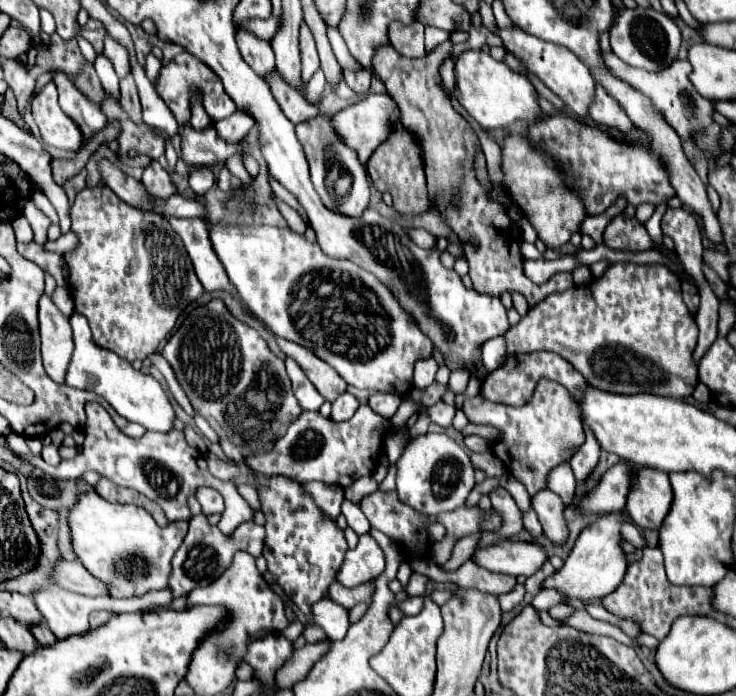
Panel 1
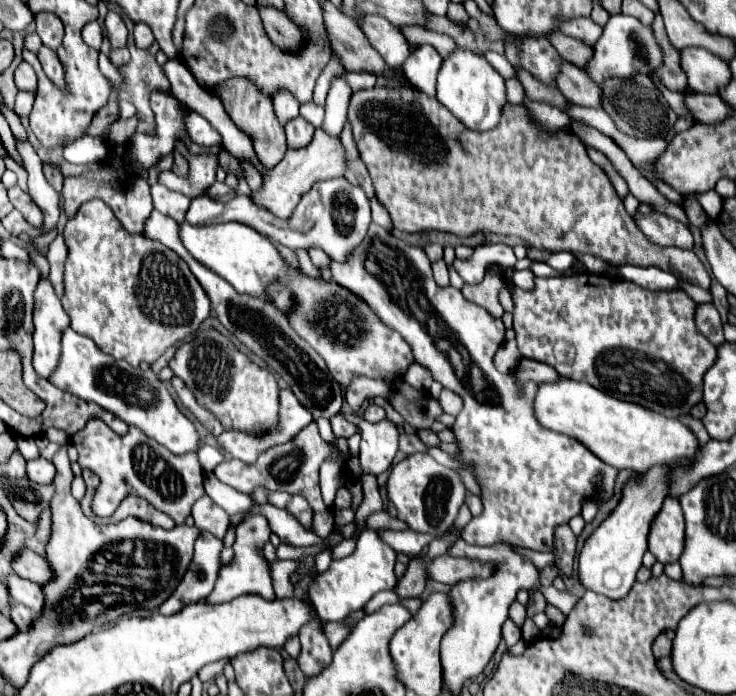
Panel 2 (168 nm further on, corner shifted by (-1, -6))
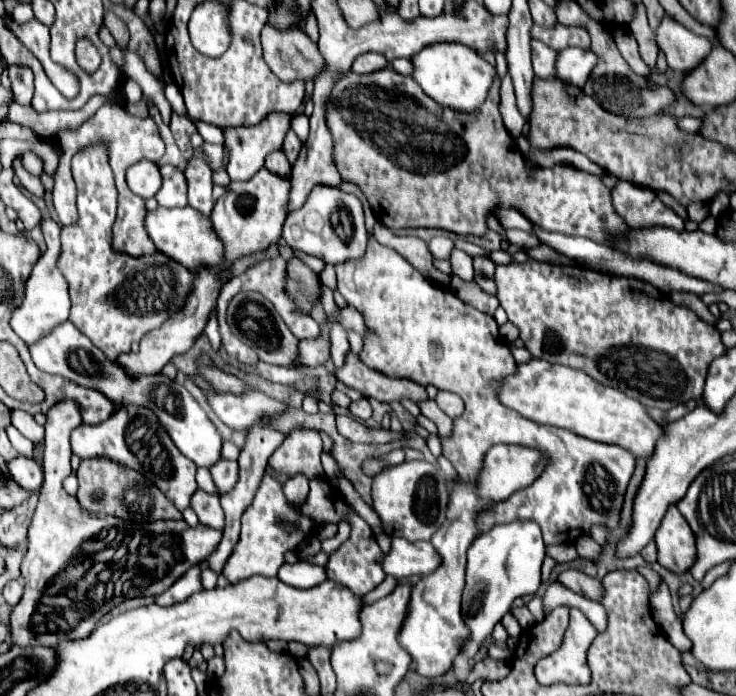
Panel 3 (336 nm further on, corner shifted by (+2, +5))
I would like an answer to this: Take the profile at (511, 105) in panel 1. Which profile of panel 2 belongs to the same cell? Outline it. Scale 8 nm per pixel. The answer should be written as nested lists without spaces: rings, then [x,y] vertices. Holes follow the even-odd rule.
[[[455,48],[441,64],[441,70],[437,76],[435,98],[467,128],[491,130],[491,128],[495,128],[495,124],[501,116],[501,108],[507,104],[505,102],[505,80],[485,60],[485,56],[475,54],[471,50]]]

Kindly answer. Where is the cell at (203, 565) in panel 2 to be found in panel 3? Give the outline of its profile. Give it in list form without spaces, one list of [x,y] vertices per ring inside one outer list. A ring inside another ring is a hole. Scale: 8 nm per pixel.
[[[192,565],[170,589],[166,589],[162,595],[156,595],[154,601],[162,607],[168,607],[168,605],[184,601],[198,589],[204,589],[202,579],[200,579],[200,565]]]

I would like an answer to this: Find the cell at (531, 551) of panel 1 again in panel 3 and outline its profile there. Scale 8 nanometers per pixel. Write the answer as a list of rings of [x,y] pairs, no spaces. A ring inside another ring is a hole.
[[[402,537],[392,539],[392,549],[384,557],[384,571],[394,575],[396,579],[410,577],[410,575],[426,575],[438,569],[438,553],[430,541],[410,543]]]

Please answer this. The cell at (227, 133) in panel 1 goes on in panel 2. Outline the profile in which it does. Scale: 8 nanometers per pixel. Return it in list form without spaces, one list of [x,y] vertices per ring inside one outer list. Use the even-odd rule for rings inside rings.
[[[185,154],[189,162],[187,176],[177,176],[175,172],[161,172],[159,182],[171,190],[185,194],[187,198],[195,200],[205,196],[205,192],[215,184],[215,168],[217,168],[217,154]]]

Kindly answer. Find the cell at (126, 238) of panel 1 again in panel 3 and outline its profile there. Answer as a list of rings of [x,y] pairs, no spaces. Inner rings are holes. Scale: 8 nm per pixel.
[[[102,143],[90,145],[74,155],[72,159],[72,175],[78,187],[78,221],[72,225],[64,225],[60,233],[62,241],[62,253],[58,257],[58,269],[68,281],[70,287],[70,321],[90,337],[90,341],[106,353],[108,359],[116,359],[122,353],[128,353],[134,341],[140,341],[144,333],[158,329],[166,317],[172,317],[182,309],[186,303],[186,297],[190,297],[190,269],[184,265],[178,265],[172,257],[166,257],[164,253],[154,251],[152,255],[140,255],[132,257],[128,253],[116,251],[112,245],[112,225],[116,219],[116,187],[112,169],[108,165],[106,147]]]

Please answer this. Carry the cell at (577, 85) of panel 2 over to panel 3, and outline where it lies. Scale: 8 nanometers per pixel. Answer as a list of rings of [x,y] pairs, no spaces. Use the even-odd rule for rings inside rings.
[[[532,41],[532,67],[534,67],[536,77],[556,79],[556,73],[554,73],[556,57],[558,53],[554,49],[550,49],[548,45],[540,41]]]

